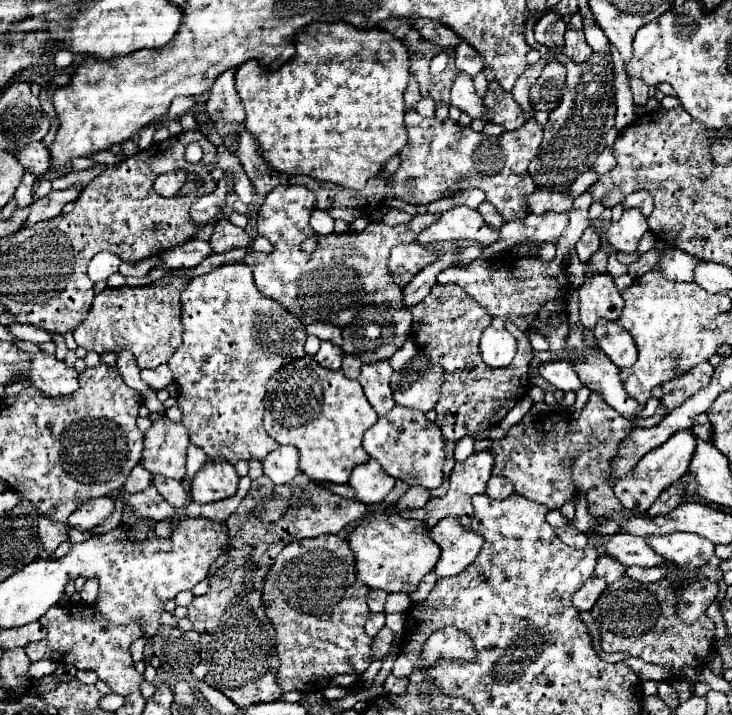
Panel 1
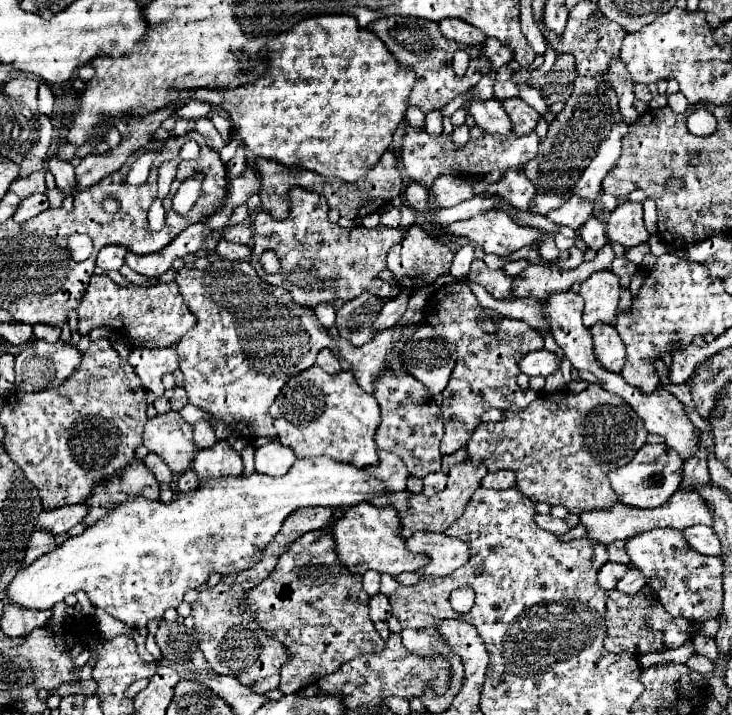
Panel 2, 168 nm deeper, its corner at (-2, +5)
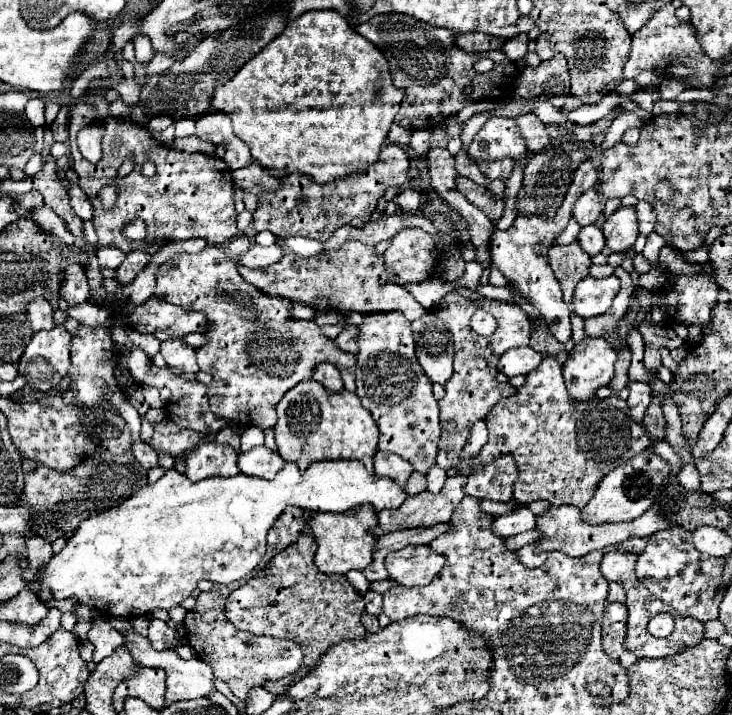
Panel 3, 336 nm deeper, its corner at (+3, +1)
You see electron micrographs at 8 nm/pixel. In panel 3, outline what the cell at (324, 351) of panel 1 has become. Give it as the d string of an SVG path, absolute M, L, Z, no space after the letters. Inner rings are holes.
M320 363L314 371L314 381L322 383L328 391L340 391L342 389L342 379L340 379L340 373L334 365L330 363Z

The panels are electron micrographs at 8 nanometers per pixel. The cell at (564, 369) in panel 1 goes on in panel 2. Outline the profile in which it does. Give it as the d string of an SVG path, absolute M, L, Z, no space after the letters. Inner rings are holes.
M539 349L539 351L529 351L525 357L521 357L521 361L517 365L525 375L547 377L549 373L553 373L557 369L559 361L557 361L555 353L551 353L547 349Z

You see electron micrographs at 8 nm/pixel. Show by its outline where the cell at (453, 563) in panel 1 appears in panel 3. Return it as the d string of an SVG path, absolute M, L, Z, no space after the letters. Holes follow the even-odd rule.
M406 545L386 557L390 579L406 587L428 585L444 567L444 555L436 553L430 545Z

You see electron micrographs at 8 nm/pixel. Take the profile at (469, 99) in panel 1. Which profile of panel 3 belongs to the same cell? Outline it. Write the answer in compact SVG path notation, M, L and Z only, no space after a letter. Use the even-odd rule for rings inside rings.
M490 115L488 121L482 125L482 129L476 133L468 155L474 161L498 161L504 157L520 159L526 151L524 137L520 135L520 129L514 119Z

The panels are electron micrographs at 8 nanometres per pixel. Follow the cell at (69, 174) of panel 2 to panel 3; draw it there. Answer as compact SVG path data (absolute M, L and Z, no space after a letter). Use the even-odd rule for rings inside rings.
M68 183L68 197L70 197L70 205L74 209L74 213L80 217L80 219L92 219L92 203L88 199L88 195L76 185L76 183Z

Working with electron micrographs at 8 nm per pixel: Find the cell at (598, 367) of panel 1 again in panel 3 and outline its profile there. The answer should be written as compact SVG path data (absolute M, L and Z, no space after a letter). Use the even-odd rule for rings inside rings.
M588 159L584 161L584 165L580 165L574 173L574 181L568 189L568 195L562 203L562 207L558 209L558 213L548 219L548 217L540 217L540 215L518 215L516 221L512 223L510 229L498 229L494 227L490 241L488 241L488 251L490 251L490 265L498 267L504 277L508 279L508 283L532 305L536 307L536 311L542 315L542 319L546 321L550 333L556 337L556 341L566 343L572 337L572 325L570 325L570 309L562 299L562 289L558 279L552 275L552 269L548 265L548 249L550 243L554 241L554 237L558 233L562 233L562 229L568 225L570 221L570 213L572 207L576 203L576 199L592 189L598 181L596 175L596 167L594 163Z

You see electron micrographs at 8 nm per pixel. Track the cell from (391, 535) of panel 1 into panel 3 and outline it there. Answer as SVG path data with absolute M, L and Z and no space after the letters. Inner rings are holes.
M360 505L350 509L348 513L316 513L310 521L312 533L318 543L318 551L314 557L316 567L322 573L338 573L346 575L352 569L366 569L372 565L372 555L374 555L374 545L378 541L376 535L370 533L370 529L376 525L378 513L370 505Z

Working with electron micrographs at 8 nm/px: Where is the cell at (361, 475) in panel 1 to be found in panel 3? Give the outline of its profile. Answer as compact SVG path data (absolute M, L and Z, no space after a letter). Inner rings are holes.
M376 451L374 469L378 477L390 477L392 481L396 481L396 485L406 485L406 479L414 471L408 461L400 459L398 455L384 453L384 451Z

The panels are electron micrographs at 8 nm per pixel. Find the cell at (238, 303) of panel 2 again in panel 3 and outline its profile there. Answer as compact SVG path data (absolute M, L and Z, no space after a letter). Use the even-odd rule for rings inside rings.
M216 245L164 263L156 275L154 295L208 317L206 343L196 349L196 359L200 371L212 375L208 383L210 409L218 419L232 419L228 425L272 429L276 425L276 403L296 383L310 379L314 365L322 361L338 367L346 391L356 391L356 357L344 353L334 339L322 335L322 329L314 321L294 319L290 315L290 301L268 297L254 285L248 285L238 273L236 257Z

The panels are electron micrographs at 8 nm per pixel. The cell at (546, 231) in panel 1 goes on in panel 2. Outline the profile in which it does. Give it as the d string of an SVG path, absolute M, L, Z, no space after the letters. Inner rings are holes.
M573 195L565 205L551 211L547 217L557 225L569 225L571 229L579 229L591 217L593 207L595 207L593 201L583 201L581 197Z

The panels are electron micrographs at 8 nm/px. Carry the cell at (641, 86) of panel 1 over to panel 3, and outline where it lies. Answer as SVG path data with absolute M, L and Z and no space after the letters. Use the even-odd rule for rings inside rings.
M638 89L636 93L632 93L632 97L630 97L634 103L638 103L642 109L646 109L646 111L652 111L652 105L654 105L654 101L656 101L656 97L654 97L654 93L652 91L646 91L646 89Z

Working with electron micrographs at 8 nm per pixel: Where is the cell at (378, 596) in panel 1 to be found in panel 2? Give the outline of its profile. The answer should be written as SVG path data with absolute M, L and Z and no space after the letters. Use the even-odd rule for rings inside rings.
M367 571L363 573L363 589L367 591L367 595L375 595L379 593L379 573L377 571Z

